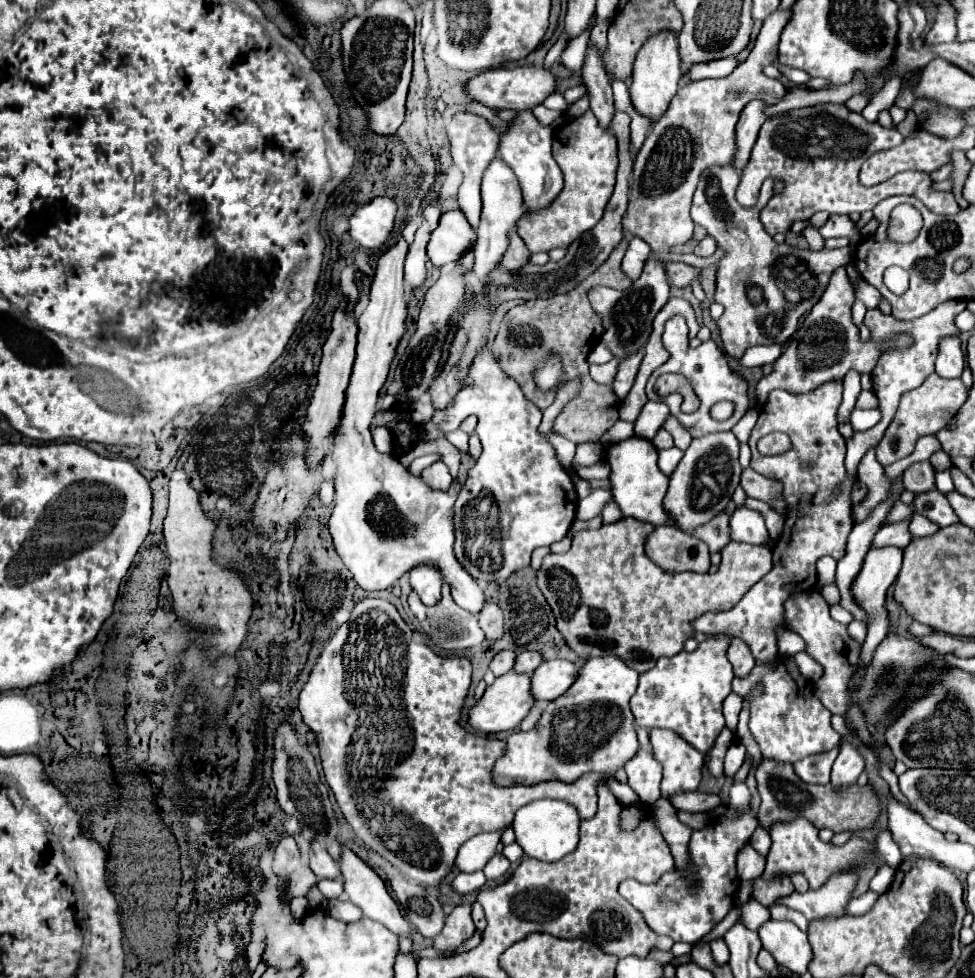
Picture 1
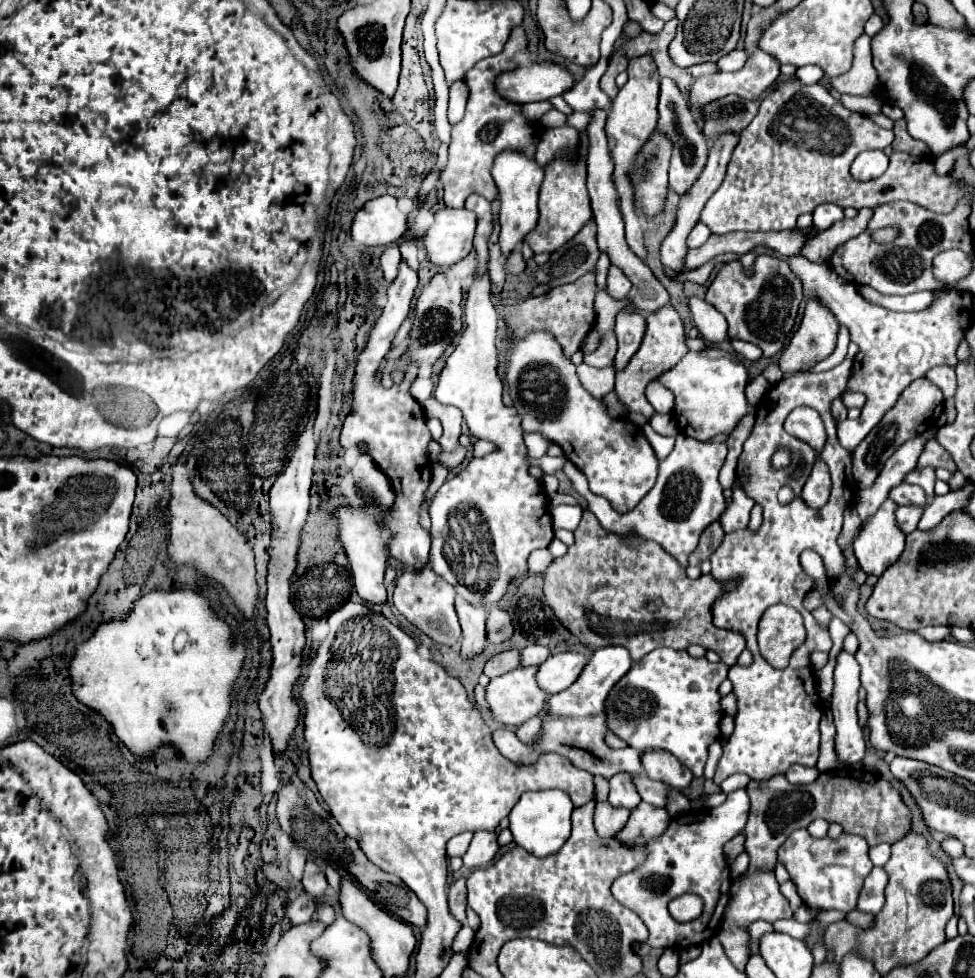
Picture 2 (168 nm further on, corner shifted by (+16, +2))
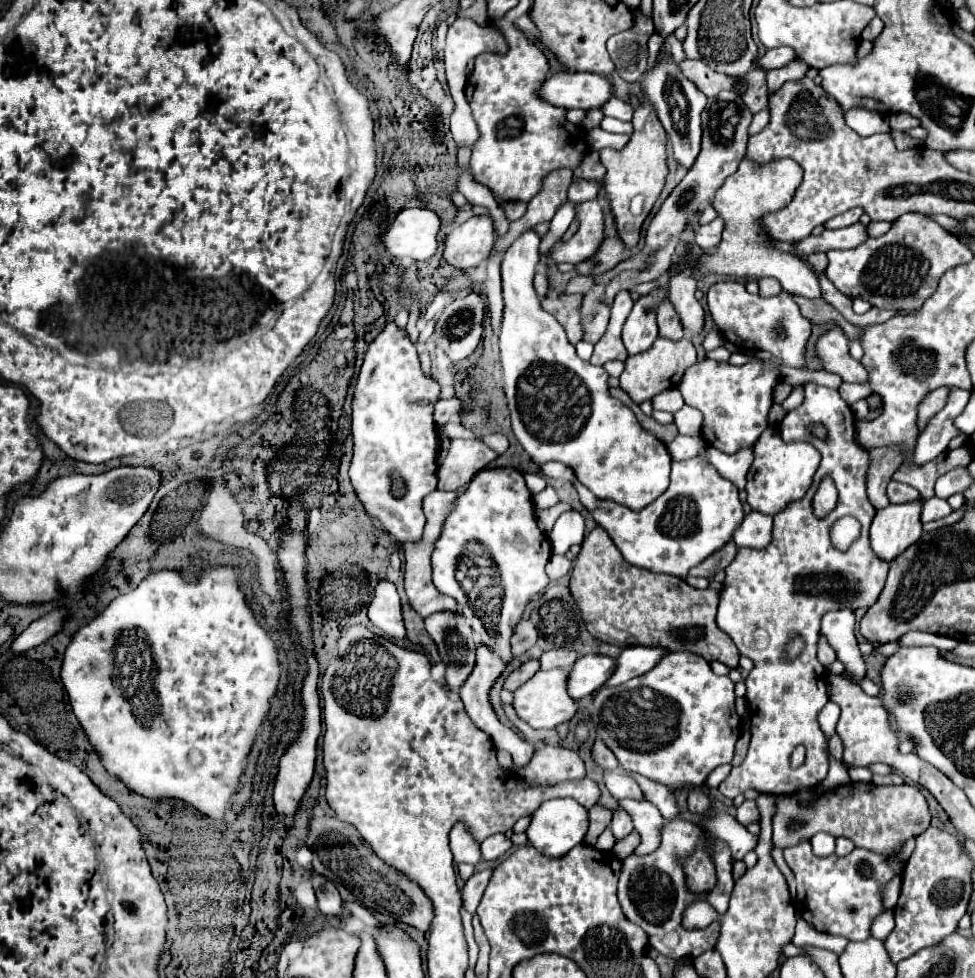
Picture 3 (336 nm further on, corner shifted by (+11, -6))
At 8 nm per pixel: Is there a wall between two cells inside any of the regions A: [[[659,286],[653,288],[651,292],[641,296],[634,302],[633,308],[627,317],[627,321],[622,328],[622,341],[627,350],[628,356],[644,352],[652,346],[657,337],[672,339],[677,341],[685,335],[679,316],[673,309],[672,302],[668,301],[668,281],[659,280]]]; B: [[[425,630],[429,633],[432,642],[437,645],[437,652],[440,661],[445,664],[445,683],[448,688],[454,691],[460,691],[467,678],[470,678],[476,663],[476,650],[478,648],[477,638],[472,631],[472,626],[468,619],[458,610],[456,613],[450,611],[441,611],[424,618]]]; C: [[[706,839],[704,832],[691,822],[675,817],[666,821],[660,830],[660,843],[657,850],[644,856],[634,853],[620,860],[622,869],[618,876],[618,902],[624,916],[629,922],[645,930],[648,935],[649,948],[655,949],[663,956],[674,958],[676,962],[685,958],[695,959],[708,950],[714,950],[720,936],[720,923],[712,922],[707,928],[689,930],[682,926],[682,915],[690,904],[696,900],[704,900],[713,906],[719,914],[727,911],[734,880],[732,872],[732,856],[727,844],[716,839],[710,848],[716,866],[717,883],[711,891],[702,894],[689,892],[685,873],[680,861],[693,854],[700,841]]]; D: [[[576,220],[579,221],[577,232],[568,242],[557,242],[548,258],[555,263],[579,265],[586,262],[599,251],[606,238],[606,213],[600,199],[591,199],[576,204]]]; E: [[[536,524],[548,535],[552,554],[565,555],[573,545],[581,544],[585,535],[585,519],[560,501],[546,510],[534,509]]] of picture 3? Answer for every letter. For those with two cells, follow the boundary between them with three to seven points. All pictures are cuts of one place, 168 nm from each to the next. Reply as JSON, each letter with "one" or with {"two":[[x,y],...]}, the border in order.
{"A":{"two":[[667,299],[656,309],[655,319],[658,336]]},"B":"one","C":"one","D":"one","E":{"two":[[570,509],[565,511],[554,522],[548,535]]}}

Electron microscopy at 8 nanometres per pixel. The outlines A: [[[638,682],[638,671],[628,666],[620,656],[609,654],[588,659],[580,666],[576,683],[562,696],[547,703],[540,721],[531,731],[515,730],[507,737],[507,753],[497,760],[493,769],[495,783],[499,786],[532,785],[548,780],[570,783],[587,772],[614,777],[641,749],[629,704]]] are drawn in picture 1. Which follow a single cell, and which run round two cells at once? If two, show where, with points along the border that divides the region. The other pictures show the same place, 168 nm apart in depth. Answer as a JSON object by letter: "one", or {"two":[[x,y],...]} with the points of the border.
{"A":"one"}

